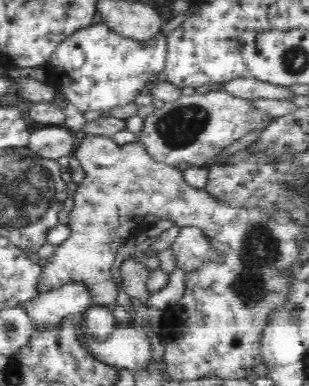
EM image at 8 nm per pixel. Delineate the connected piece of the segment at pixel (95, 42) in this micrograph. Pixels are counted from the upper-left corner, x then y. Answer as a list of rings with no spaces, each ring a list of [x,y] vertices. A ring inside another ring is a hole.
[[[104,22],[90,24],[88,27],[69,35],[45,63],[45,82],[60,88],[74,107],[81,113],[85,111],[109,110],[114,107],[132,103],[137,95],[147,91],[160,71],[166,67],[167,36],[158,32],[152,39],[136,40],[112,31]]]

